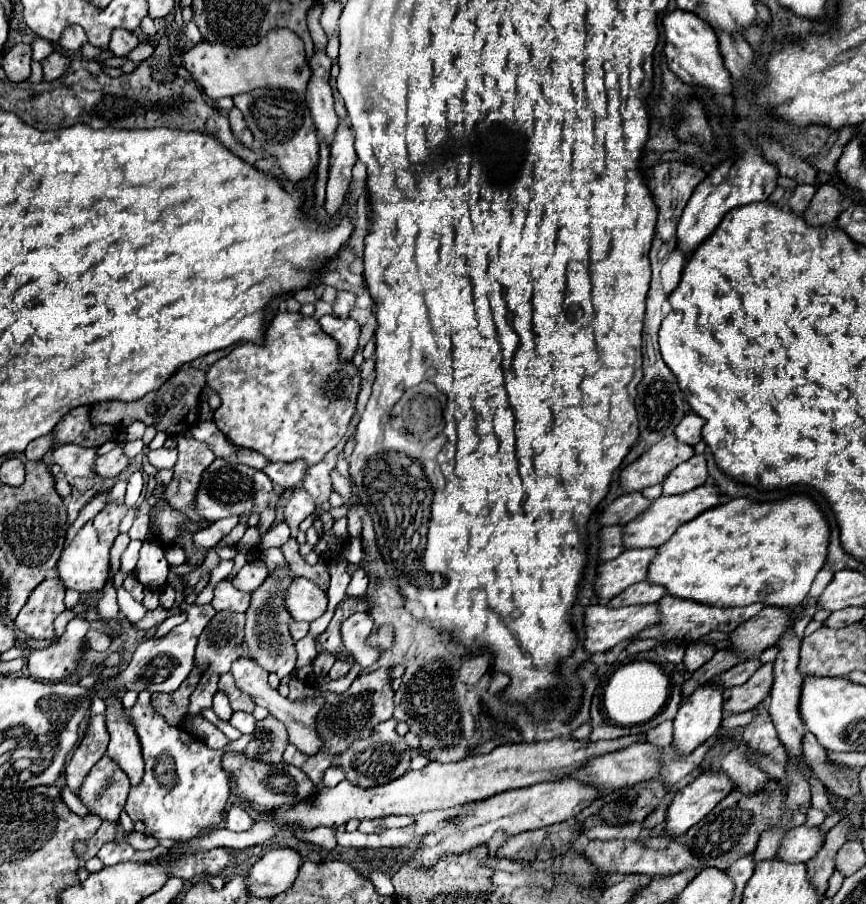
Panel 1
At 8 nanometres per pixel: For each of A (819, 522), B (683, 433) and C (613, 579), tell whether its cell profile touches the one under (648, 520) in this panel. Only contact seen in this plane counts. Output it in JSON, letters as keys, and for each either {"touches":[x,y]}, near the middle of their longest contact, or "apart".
{"A":{"touches":[687,522]},"B":"apart","C":{"touches":[641,548]}}

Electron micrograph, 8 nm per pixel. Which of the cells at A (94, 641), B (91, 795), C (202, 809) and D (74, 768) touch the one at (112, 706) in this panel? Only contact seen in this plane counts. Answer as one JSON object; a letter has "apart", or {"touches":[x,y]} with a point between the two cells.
{"A":"apart","B":{"touches":[120,768]},"C":{"touches":[139,745]},"D":{"touches":[107,732]}}

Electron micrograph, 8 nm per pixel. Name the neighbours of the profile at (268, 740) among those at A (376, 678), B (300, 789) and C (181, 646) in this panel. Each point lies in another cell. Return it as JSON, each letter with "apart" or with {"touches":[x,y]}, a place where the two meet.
{"A":{"touches":[283,751]},"B":{"touches":[258,759]},"C":"apart"}

